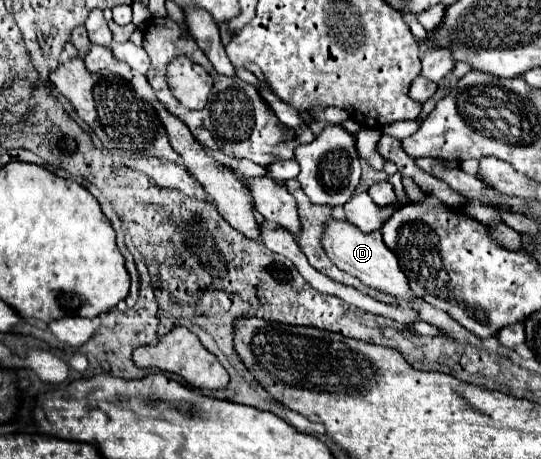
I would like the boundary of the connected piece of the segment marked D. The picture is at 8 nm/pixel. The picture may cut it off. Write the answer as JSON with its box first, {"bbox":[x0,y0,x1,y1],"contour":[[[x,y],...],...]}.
{"bbox":[321,219,409,301],"contour":[[[331,219],[327,221],[327,229],[323,233],[323,241],[321,241],[327,257],[343,271],[359,277],[367,287],[375,287],[383,293],[389,293],[393,297],[397,297],[399,301],[403,301],[403,293],[409,291],[407,285],[407,277],[403,275],[403,271],[399,269],[397,257],[387,249],[387,245],[383,243],[381,231],[373,231],[373,233],[363,233],[359,231],[355,225],[351,225],[349,221],[339,221],[339,219]]]}

